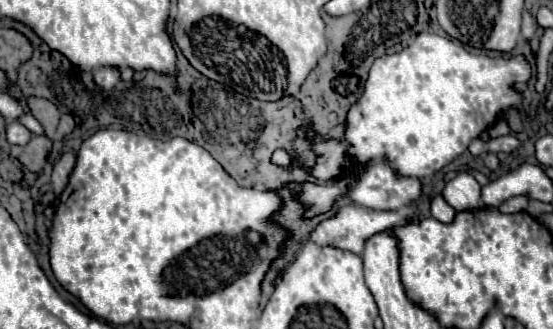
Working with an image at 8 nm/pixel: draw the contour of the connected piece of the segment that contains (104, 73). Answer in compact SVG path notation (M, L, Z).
M99 67L93 71L93 79L99 87L111 89L121 79L121 71L119 67Z

